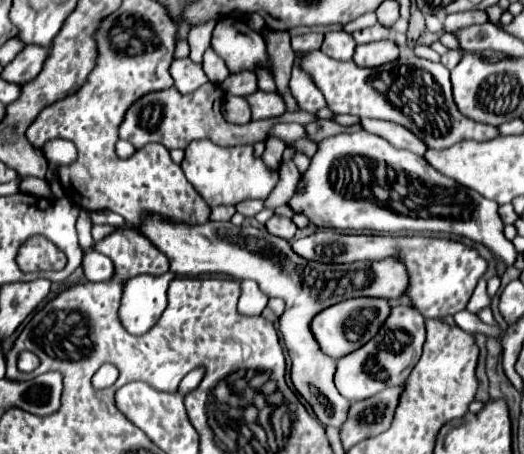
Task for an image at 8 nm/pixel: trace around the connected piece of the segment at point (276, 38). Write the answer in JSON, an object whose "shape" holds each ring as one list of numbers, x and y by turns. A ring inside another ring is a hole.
{"shape":[[278,31,276,34,271,34,270,40,266,39,266,51,270,55,277,92,282,96,287,111,295,112,299,110,298,104,289,88,295,54,291,47,288,31]]}

